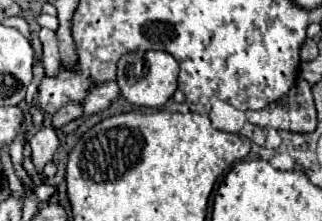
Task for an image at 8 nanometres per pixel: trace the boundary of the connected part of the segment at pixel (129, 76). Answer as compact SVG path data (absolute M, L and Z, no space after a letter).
M147 50L139 58L135 58L135 52L129 52L117 64L117 80L115 82L121 90L121 96L125 100L129 100L131 104L145 106L145 108L157 108L157 106L163 106L177 90L177 74L179 74L179 64L169 52Z

